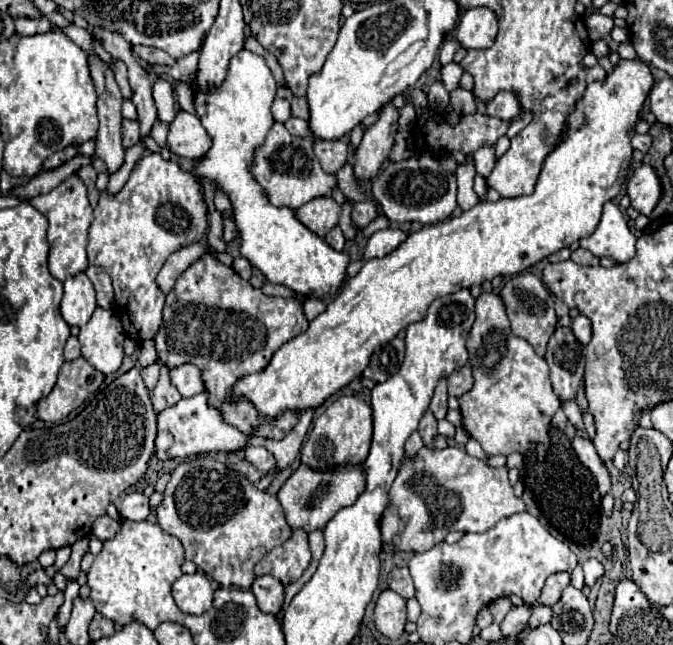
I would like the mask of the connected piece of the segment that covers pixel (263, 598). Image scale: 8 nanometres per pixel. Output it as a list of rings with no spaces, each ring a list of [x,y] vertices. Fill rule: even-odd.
[[[263,574],[253,582],[251,590],[257,596],[257,604],[263,612],[279,614],[279,610],[283,606],[283,600],[285,600],[285,586],[279,580]]]

